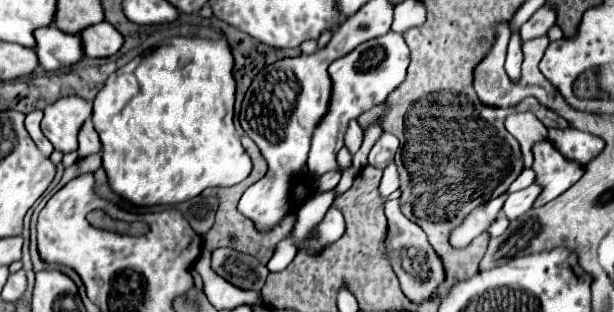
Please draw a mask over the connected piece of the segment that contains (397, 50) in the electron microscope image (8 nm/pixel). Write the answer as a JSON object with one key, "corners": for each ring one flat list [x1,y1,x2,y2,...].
{"corners":[[388,31,382,37,376,37,376,39,370,39,362,45,358,45,354,51,350,51,342,59,336,59,330,65,330,69,328,69,328,73,332,77,330,113,326,113,326,117,322,119,322,125,318,125,318,129,312,137,312,147,310,147,306,167,316,177,320,177,328,171,338,171,342,175,340,185,344,183,344,190,337,190,334,198,346,192,346,189,352,185,354,177,358,175,358,171,352,165,340,167,336,161,338,151,344,145,344,133,346,133,348,121,360,117,364,111,382,103,392,93,392,89,404,81,408,65,410,65,410,49,408,49,404,37,394,31]]}

